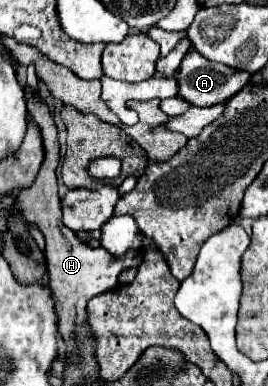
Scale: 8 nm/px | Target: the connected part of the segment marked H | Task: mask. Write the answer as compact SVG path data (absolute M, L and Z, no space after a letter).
M26 90L28 98L28 112L34 116L36 124L42 130L42 140L46 148L46 160L34 180L34 184L18 194L16 206L18 214L26 222L34 222L44 238L46 238L46 262L48 262L48 286L52 290L54 306L58 312L58 330L64 338L64 356L70 352L70 332L74 332L74 324L78 320L86 320L86 302L94 298L96 294L102 294L106 290L114 290L118 282L118 274L126 268L138 266L142 262L142 256L126 256L126 260L110 260L106 256L104 248L90 248L88 244L82 244L76 234L64 226L62 222L62 212L60 212L60 198L58 198L58 186L56 186L56 166L58 166L58 136L56 136L56 126L52 120L52 114L48 112L48 106L30 90Z

